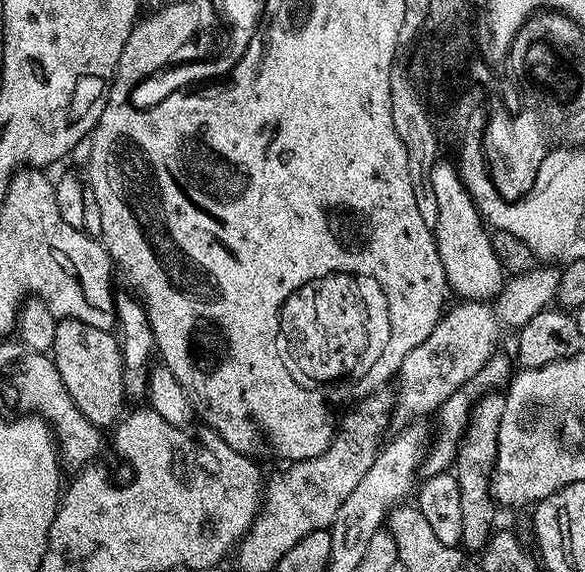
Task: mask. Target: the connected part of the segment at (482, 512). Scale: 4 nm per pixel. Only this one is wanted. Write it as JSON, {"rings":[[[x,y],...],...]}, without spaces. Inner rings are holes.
{"rings":[[[501,391],[486,392],[478,398],[470,411],[468,425],[461,435],[454,459],[453,472],[459,481],[459,493],[462,498],[461,543],[471,553],[484,550],[496,526],[494,523],[498,508],[492,495],[492,476],[498,453],[499,421],[503,417],[505,405],[505,394]]]}

